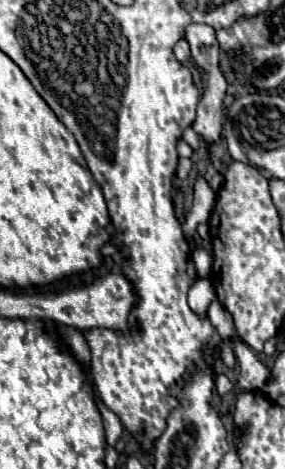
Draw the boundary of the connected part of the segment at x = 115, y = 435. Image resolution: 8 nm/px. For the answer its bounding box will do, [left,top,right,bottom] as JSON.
[98,399,122,447]

